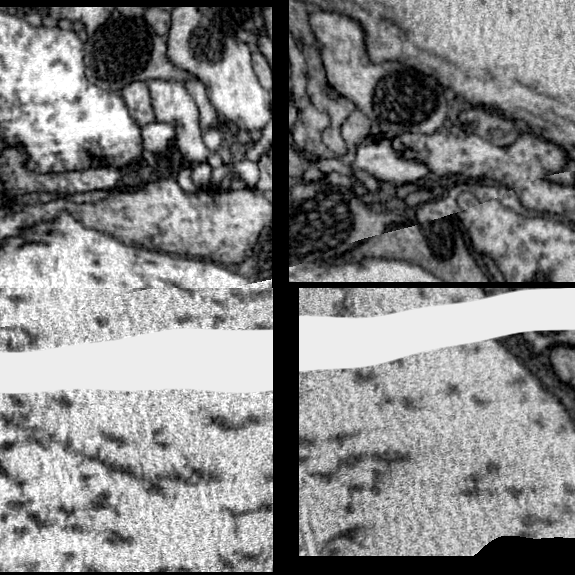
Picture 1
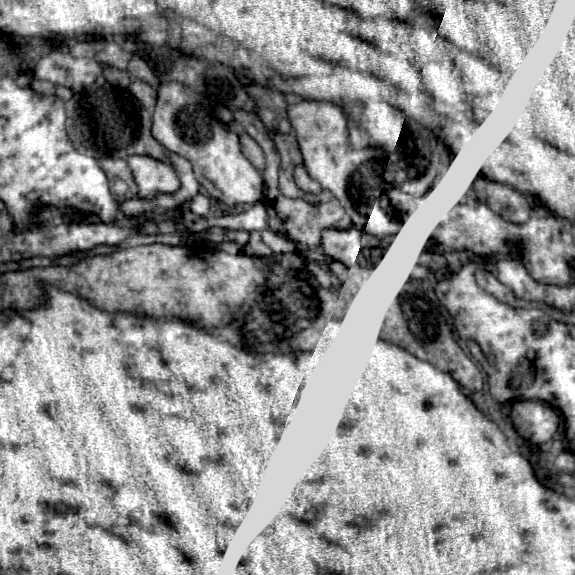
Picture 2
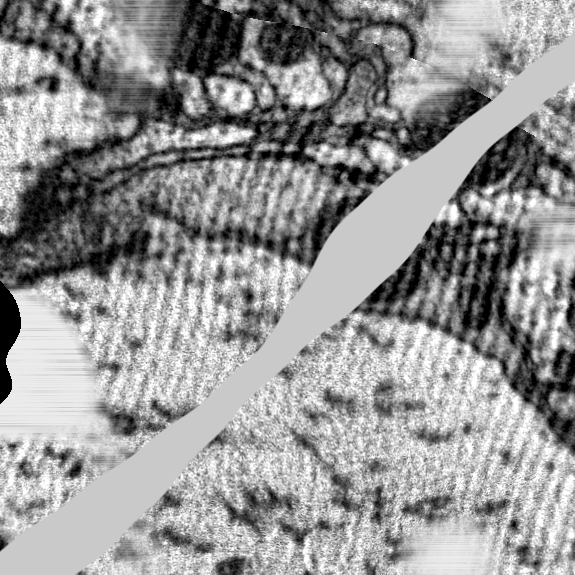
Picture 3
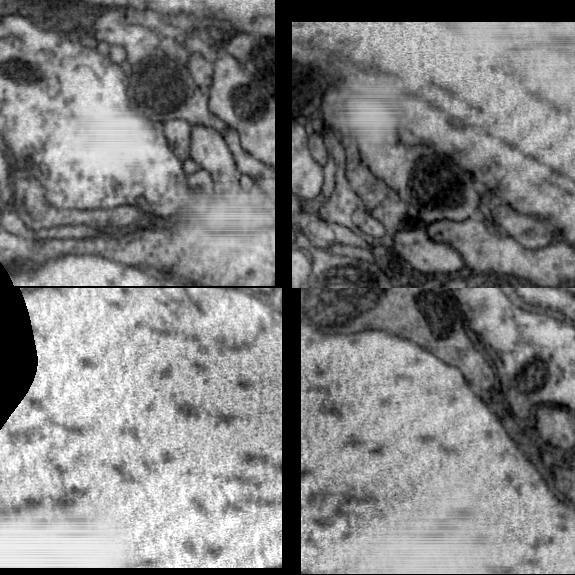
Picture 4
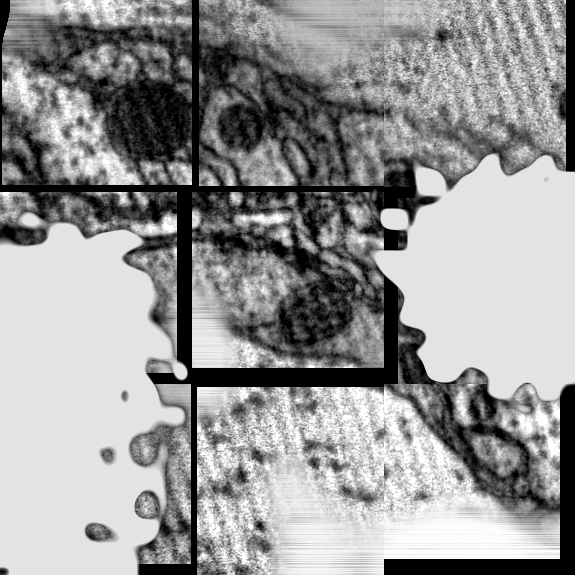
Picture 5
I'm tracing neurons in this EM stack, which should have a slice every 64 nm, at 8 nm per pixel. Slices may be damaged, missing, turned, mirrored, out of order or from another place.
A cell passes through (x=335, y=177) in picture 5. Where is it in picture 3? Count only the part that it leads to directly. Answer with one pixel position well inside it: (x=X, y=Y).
(x=382, y=112)

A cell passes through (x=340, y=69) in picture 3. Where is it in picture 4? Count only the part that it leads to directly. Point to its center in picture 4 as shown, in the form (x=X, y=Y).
(x=316, y=144)

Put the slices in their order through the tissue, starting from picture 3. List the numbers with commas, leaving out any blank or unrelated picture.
3, 5, 2, 1, 4

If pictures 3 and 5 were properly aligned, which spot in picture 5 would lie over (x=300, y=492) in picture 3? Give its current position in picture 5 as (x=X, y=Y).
(x=231, y=544)

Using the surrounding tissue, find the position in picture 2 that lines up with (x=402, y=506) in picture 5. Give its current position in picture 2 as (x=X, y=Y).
(x=443, y=476)

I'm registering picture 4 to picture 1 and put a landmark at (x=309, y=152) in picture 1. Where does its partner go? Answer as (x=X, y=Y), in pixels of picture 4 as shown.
(x=341, y=230)

